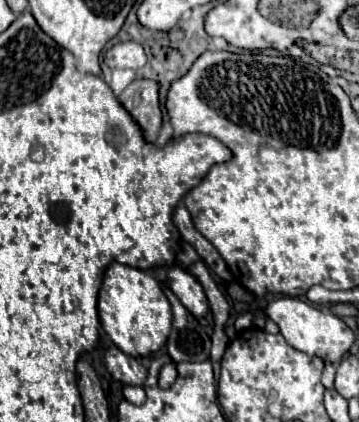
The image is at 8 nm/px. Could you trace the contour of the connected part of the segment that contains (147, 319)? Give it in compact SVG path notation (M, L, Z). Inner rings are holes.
M111 263L103 277L97 309L105 333L129 357L147 357L159 351L169 337L173 321L171 305L159 283L147 271Z

